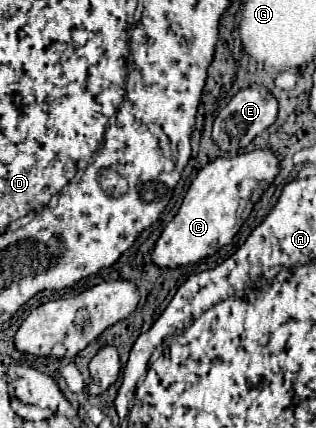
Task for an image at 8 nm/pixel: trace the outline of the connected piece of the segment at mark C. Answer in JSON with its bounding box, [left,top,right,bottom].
[150,149,280,269]

